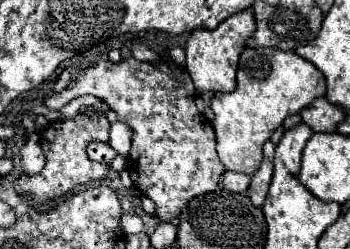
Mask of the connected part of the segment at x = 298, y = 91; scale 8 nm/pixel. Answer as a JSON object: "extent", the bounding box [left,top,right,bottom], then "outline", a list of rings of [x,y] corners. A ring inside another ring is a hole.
{"extent":[211,48,325,176],"outline":[[[245,48],[239,58],[239,70],[237,70],[237,88],[229,94],[215,94],[211,102],[211,110],[215,114],[213,128],[217,134],[217,154],[219,160],[227,170],[243,172],[253,176],[261,164],[263,158],[263,144],[271,138],[271,134],[283,124],[283,120],[291,114],[299,114],[305,106],[309,106],[313,100],[325,96],[325,78],[323,74],[311,64],[305,62],[305,58],[297,56],[295,52],[283,52],[273,48]]]}

